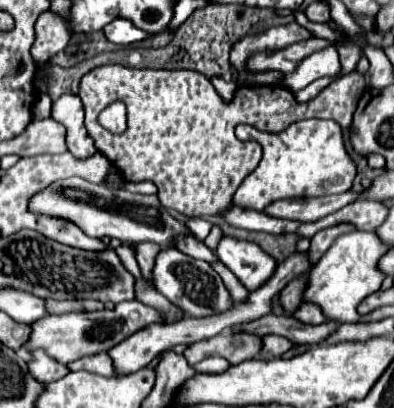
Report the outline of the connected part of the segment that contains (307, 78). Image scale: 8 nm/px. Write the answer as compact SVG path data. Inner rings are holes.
M334 47L322 49L310 57L306 57L300 65L298 71L288 73L284 77L283 85L286 89L294 92L304 89L306 85L312 83L314 79L320 77L338 77L340 75L340 61L338 53Z

